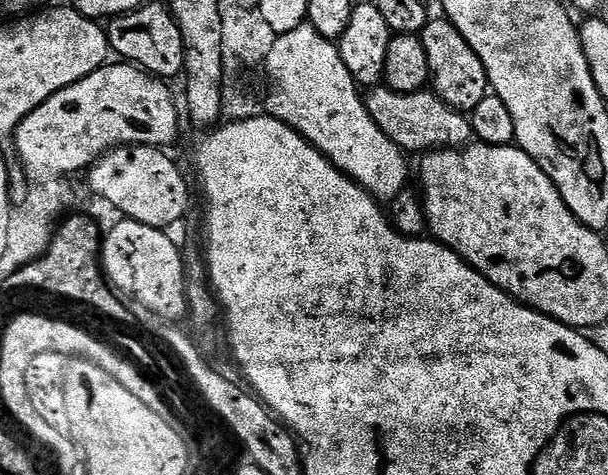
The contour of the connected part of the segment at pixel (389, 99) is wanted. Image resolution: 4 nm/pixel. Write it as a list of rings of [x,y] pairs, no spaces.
[[[375,86],[365,93],[364,99],[372,120],[406,154],[425,154],[439,148],[465,148],[475,139],[469,115],[448,106],[432,90],[393,92],[391,88]]]

